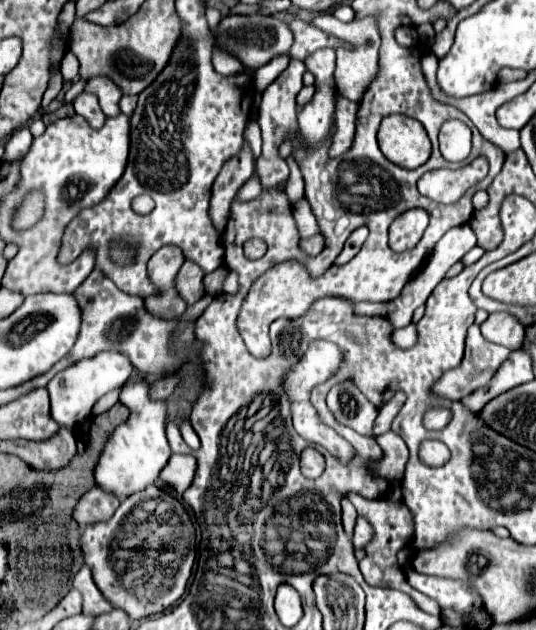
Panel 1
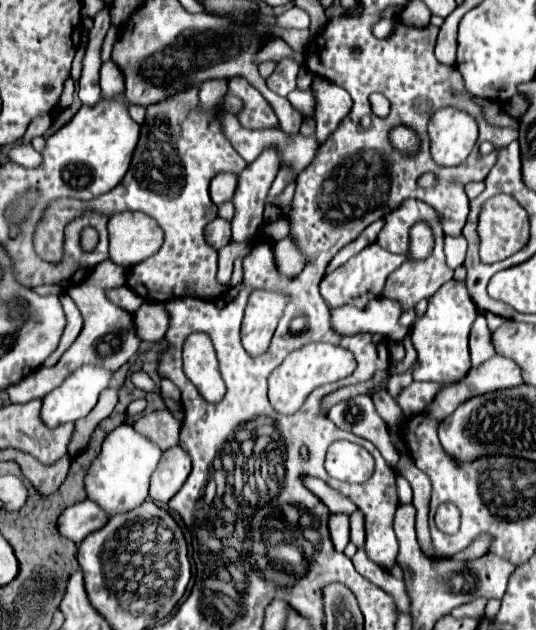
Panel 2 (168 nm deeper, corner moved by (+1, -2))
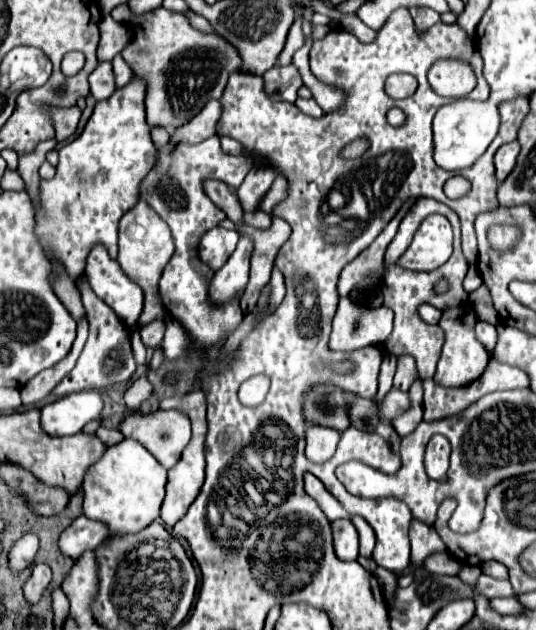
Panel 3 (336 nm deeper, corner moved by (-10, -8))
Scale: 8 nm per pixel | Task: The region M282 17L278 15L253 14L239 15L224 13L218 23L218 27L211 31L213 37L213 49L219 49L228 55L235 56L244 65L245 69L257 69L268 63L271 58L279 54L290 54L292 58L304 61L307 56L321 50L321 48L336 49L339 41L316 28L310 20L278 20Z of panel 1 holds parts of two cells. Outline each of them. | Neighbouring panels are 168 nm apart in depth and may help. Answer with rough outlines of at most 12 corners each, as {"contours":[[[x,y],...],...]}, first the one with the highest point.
{"contours":[[[224,13],[213,49],[257,69],[294,42],[278,15]],[[290,19],[290,55],[304,61],[316,50],[336,49],[337,39],[308,19]]]}

